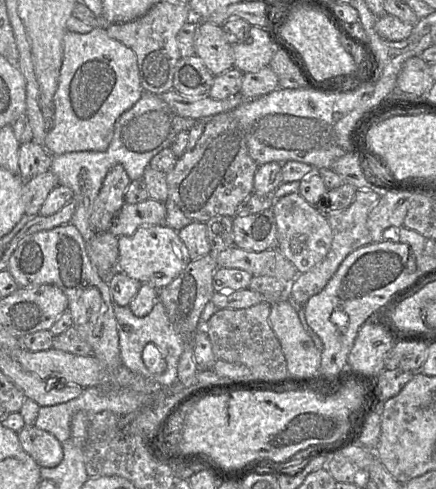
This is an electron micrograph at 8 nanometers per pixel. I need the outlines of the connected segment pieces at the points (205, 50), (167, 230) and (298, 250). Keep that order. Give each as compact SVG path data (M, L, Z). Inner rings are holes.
M200 21L198 24L195 40L195 55L201 58L214 76L218 76L234 67L233 45L227 41L221 26L208 21Z
M166 225L141 226L131 236L118 237L118 270L158 290L168 286L191 262L178 232Z
M298 193L275 199L272 211L277 226L277 249L297 268L299 274L308 272L324 260L333 239L325 216Z

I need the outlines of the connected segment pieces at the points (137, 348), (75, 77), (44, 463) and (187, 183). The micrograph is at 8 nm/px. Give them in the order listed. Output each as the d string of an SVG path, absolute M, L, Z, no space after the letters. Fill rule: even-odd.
M158 301L152 311L145 317L136 317L129 306L121 307L113 302L114 315L118 323L119 348L122 364L135 374L152 379L161 384L163 388L170 387L178 379L178 362L185 348L185 337L183 337L169 320L162 302ZM149 343L155 344L166 361L166 369L162 374L149 372L143 361L143 350Z
M107 28L80 34L67 31L58 87L53 97L53 120L44 148L52 155L103 152L109 147L116 120L143 96L135 53L107 35Z
M34 426L18 432L22 448L40 467L55 468L63 459L62 443L51 433Z
M229 112L204 120L204 130L196 146L177 158L172 171L166 173L168 199L193 222L206 223L215 216L236 216L238 206L254 192L254 176L259 165L249 154L246 140L237 121Z

